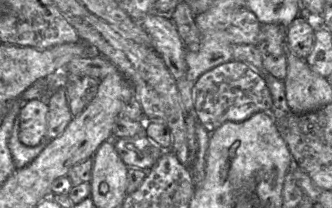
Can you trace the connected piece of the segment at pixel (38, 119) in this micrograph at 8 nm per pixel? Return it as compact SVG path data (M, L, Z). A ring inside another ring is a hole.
M46 99L22 102L19 113L19 139L28 146L35 147L47 133L48 103Z

